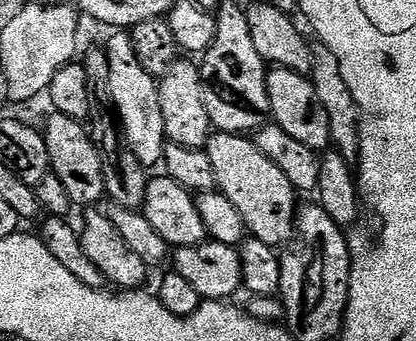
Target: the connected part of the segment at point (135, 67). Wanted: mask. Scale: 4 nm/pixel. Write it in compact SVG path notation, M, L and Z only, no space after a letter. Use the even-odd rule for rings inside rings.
M115 30L110 33L105 51L109 58L111 86L109 97L119 111L119 120L123 123L121 136L130 152L143 163L144 168L151 170L153 166L162 165L163 151L167 149L168 138L165 130L165 118L161 112L161 98L156 77L150 76L141 66L137 58L137 50L133 48L130 31Z

